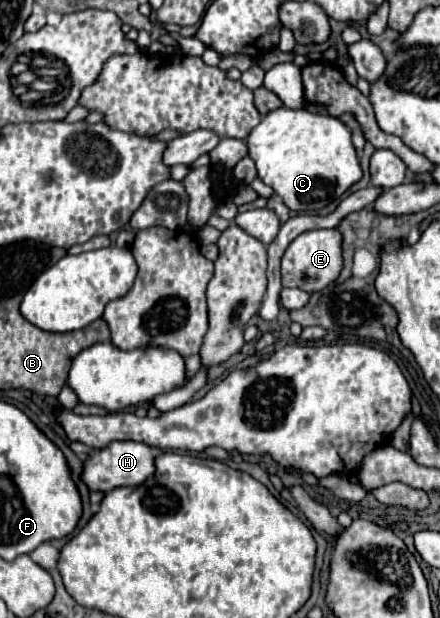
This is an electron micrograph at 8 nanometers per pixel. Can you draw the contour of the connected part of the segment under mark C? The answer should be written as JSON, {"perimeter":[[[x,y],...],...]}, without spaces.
{"perimeter":[[[278,108],[262,116],[260,124],[248,136],[248,154],[256,162],[258,178],[268,184],[294,212],[318,212],[330,202],[342,198],[342,194],[362,178],[362,168],[350,138],[350,130],[334,116],[312,114],[304,108]]]}

